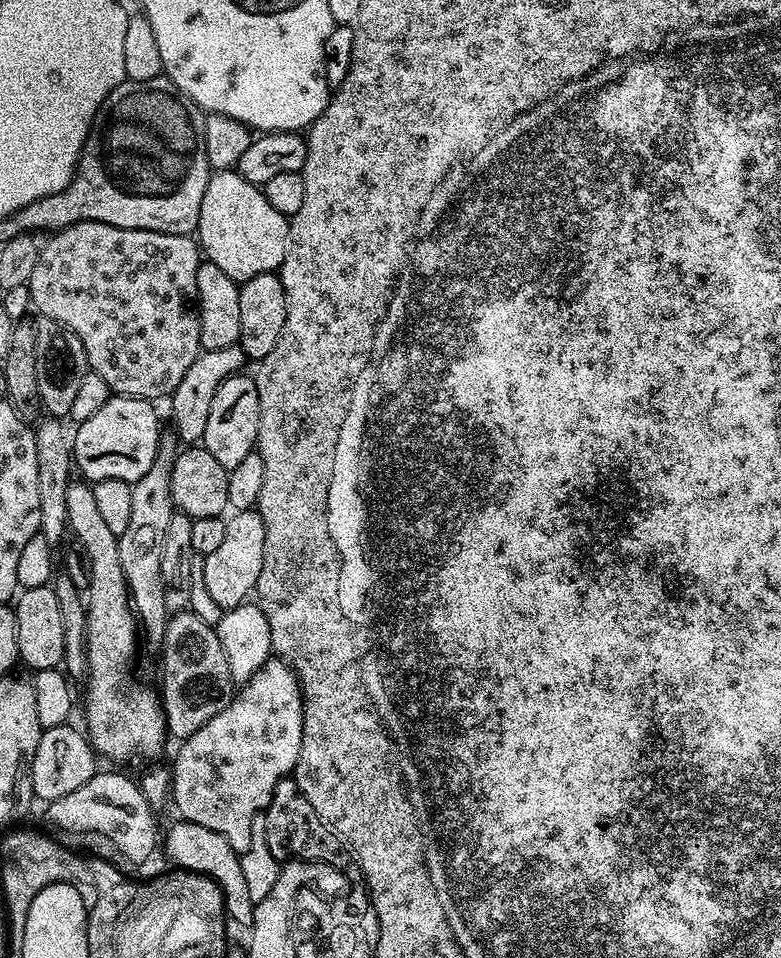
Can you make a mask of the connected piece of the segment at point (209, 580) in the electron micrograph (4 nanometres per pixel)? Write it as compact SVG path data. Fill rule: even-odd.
M259 511L236 512L227 517L227 522L223 541L202 560L206 590L225 610L245 603L255 593L258 574L262 574L262 550L266 550L266 526Z

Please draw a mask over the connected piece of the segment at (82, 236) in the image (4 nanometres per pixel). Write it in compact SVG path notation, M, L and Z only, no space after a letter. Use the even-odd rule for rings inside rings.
M78 222L66 226L61 232L51 233L43 241L40 249L40 261L34 266L34 274L30 274L26 285L26 293L32 299L34 307L40 311L39 315L46 320L53 320L66 330L78 334L82 346L86 350L88 367L98 374L110 386L110 390L118 396L129 396L139 400L159 402L160 399L171 397L178 382L186 375L186 370L194 366L194 362L202 351L200 346L200 312L196 309L196 295L198 294L198 266L202 263L200 245L191 235L171 236L150 230L134 230L133 228L119 228L110 226L106 222Z

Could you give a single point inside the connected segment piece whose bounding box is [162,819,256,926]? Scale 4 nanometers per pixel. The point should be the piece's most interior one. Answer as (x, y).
(193, 848)

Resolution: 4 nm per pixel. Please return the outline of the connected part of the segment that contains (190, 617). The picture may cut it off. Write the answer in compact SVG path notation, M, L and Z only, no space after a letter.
M191 610L169 615L164 641L158 646L158 652L160 652L160 668L164 671L164 677L161 678L160 684L164 687L164 692L162 691L162 703L164 705L164 721L168 724L168 736L172 738L177 736L177 741L182 742L186 737L194 734L196 730L202 730L202 726L206 726L206 722L210 722L210 718L214 718L214 714L221 712L232 701L234 681L230 674L230 662L226 662L226 650L222 650L222 642L218 642L218 634L216 633L215 627L206 622L202 622L202 618L198 618L198 614L194 614Z

